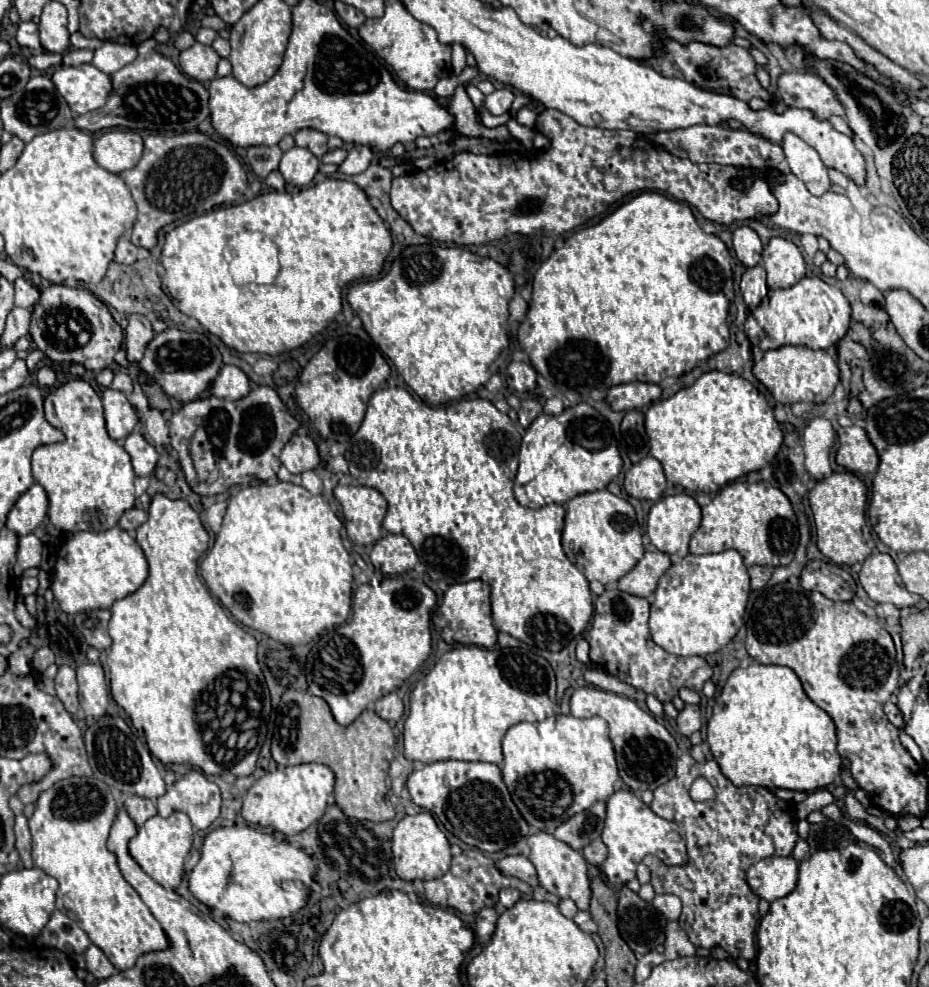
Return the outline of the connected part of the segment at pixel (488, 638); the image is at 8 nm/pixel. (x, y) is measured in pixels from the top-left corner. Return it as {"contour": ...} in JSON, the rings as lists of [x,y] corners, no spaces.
{"contour":[[[482,580],[451,585],[444,594],[442,606],[438,606],[438,610],[434,612],[432,624],[434,624],[434,630],[448,644],[474,644],[482,648],[492,648],[498,642],[498,632],[492,622],[490,586]]]}

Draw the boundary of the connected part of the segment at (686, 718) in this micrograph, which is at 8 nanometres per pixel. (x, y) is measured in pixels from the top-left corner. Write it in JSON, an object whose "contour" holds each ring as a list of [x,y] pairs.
{"contour":[[[686,704],[686,708],[678,714],[676,722],[678,722],[678,730],[680,730],[680,734],[684,734],[684,736],[690,736],[692,732],[698,732],[698,730],[702,728],[698,706],[694,706],[694,704]]]}

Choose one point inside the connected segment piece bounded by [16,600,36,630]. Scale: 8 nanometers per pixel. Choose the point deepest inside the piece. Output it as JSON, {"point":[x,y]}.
{"point":[24,617]}

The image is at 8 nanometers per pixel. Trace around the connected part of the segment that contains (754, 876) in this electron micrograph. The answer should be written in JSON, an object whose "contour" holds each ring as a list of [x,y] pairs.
{"contour":[[[770,856],[752,864],[746,878],[760,898],[774,902],[794,890],[798,880],[798,862],[792,856]]]}

